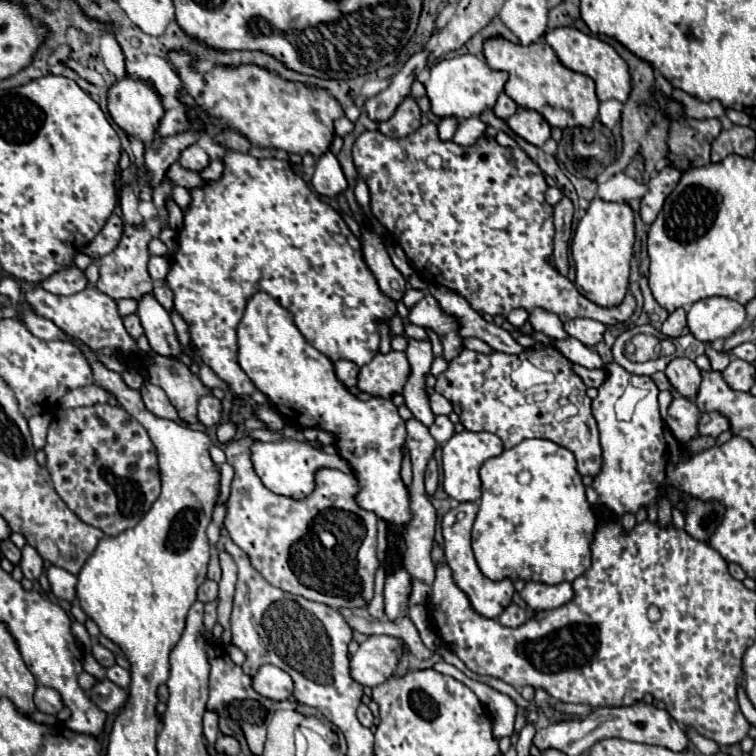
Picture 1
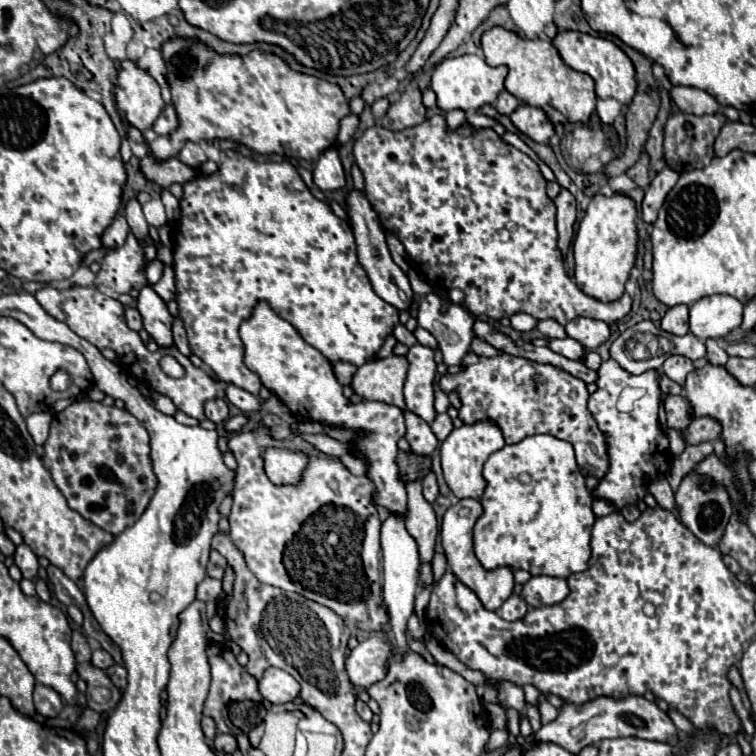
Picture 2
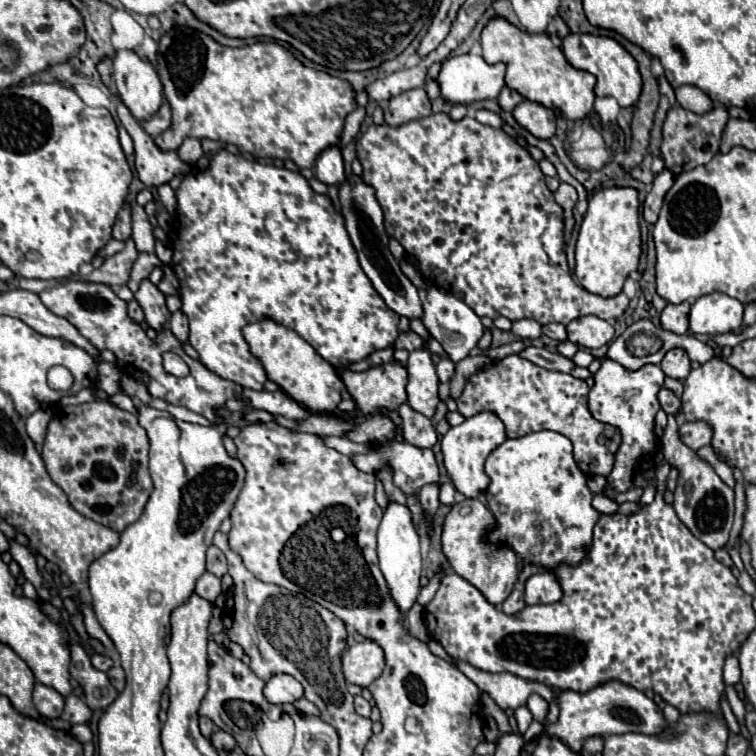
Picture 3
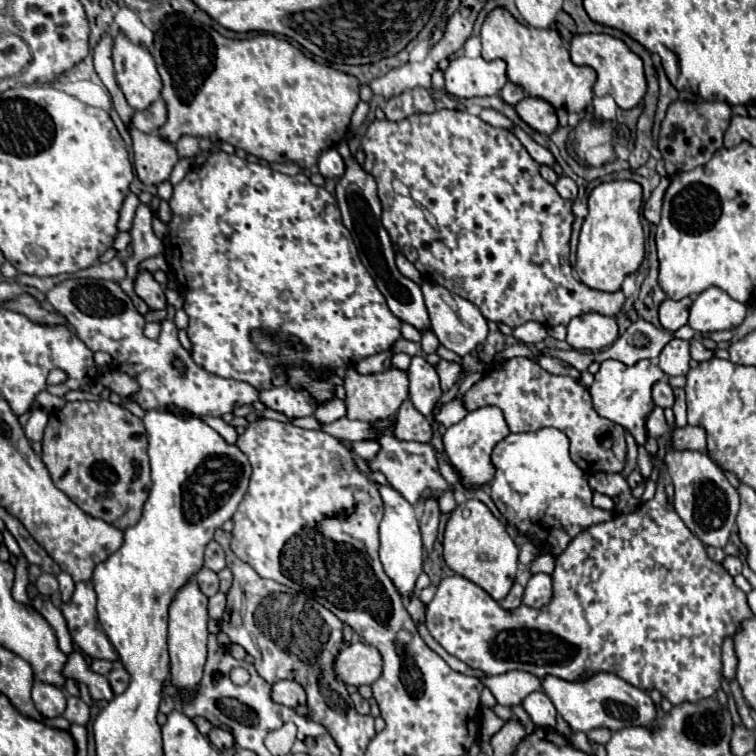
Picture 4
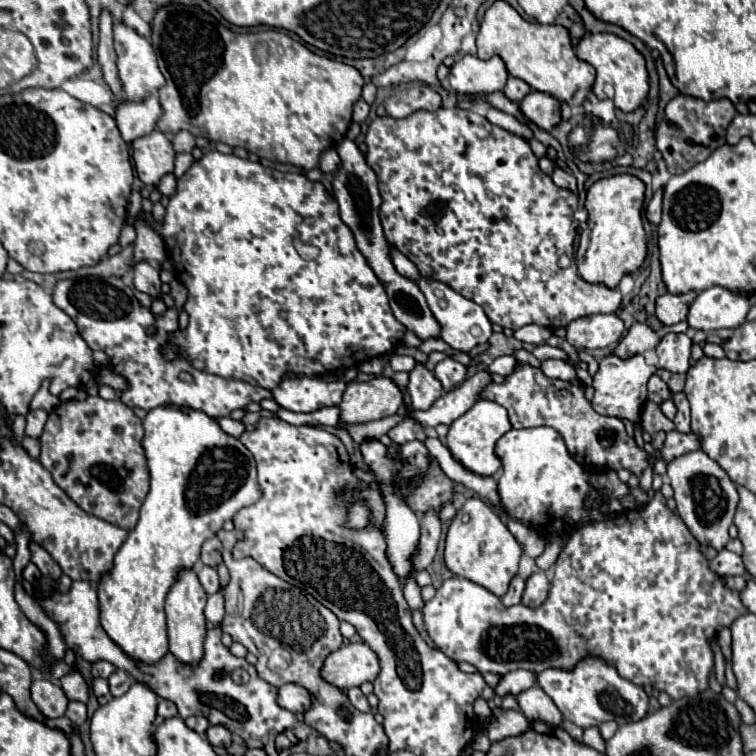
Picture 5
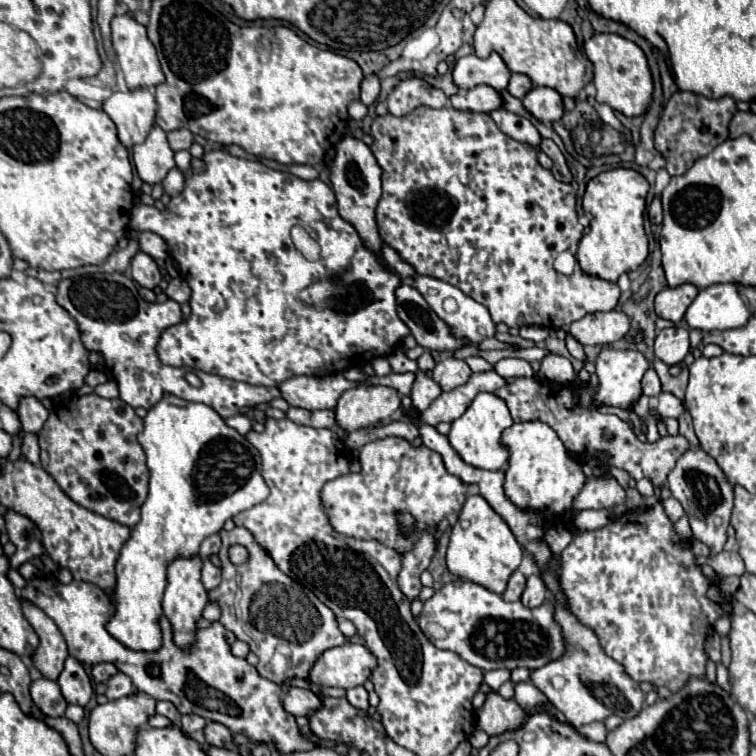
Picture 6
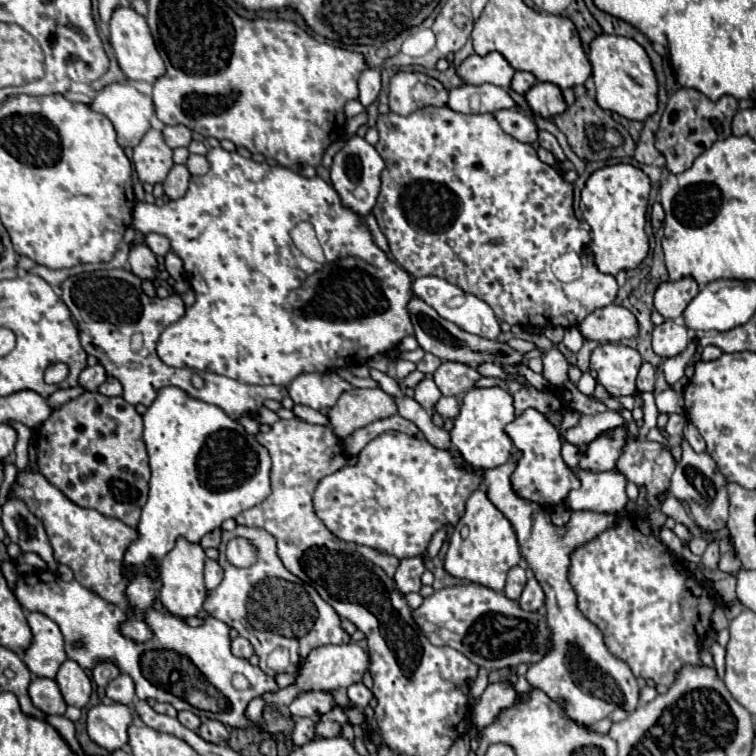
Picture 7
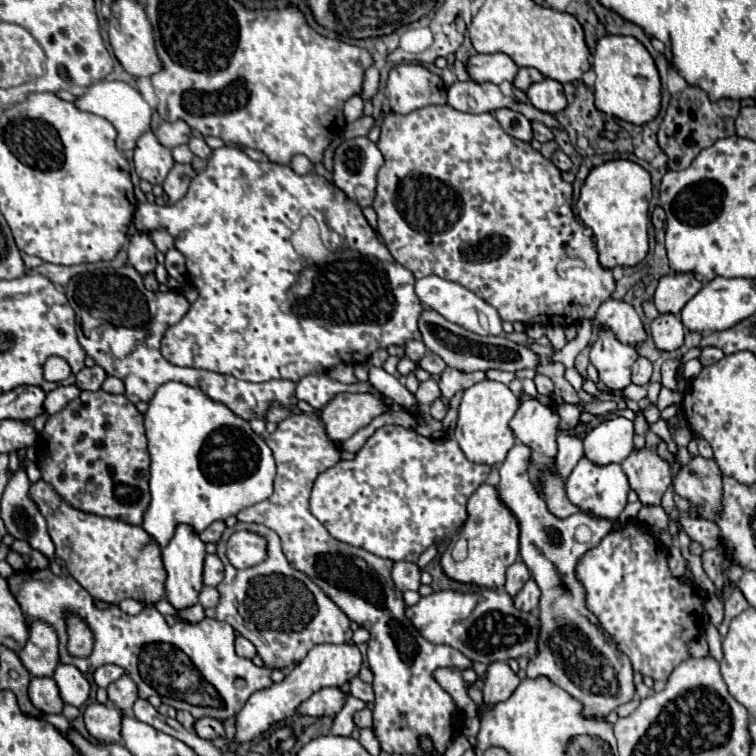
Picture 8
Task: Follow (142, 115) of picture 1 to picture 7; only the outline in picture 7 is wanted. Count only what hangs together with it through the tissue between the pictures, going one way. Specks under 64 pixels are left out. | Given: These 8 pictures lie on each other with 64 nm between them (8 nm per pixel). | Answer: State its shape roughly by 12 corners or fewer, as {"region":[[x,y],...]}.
{"region":[[118,6],[110,44],[126,78],[166,72],[146,18]]}

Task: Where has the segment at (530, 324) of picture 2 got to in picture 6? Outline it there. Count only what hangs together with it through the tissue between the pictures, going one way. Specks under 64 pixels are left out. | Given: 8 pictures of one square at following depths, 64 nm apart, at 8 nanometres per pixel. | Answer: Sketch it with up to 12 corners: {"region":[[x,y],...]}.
{"region":[[524,326],[520,336],[540,342],[548,338],[548,330],[542,326]]}

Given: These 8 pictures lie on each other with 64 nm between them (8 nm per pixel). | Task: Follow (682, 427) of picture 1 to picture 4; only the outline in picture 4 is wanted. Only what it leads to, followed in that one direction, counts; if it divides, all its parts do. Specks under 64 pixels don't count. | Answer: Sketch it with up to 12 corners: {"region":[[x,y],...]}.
{"region":[[658,380],[652,386],[652,400],[660,408],[674,404],[668,382]]}

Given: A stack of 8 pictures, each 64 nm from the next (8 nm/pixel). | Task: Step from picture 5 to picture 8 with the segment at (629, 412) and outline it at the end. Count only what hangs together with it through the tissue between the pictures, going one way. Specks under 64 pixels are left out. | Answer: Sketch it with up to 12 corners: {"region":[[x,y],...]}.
{"region":[[600,326],[590,362],[600,380],[626,388],[636,348]]}

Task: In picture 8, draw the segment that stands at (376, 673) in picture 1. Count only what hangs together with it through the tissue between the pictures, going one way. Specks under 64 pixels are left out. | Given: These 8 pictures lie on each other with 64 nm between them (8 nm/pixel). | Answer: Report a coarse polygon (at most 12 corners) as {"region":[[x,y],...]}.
{"region":[[318,644],[236,714],[244,744],[362,666],[356,644]]}

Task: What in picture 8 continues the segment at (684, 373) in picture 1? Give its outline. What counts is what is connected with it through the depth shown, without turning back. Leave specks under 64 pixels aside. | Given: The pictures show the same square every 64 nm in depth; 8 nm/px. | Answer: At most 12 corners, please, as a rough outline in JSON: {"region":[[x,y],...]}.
{"region":[[676,314],[650,322],[658,350],[676,350],[684,342],[684,326]]}

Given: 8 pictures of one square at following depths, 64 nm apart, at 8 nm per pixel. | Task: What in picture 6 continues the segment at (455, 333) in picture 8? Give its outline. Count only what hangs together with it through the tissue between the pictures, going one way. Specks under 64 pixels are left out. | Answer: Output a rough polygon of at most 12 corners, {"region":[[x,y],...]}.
{"region":[[412,286],[396,290],[400,318],[422,348],[454,354],[456,338]]}

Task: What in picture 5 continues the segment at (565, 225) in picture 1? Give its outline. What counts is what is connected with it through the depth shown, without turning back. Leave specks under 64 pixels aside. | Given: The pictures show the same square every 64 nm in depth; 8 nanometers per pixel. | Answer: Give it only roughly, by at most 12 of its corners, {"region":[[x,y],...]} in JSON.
{"region":[[554,166],[552,180],[560,188],[576,190],[576,178]]}

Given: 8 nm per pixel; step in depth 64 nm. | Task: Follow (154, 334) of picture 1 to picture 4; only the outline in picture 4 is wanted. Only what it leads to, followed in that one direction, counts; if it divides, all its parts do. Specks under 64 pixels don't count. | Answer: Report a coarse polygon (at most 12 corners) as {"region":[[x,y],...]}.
{"region":[[138,270],[136,294],[150,310],[166,308],[164,288],[148,270]]}

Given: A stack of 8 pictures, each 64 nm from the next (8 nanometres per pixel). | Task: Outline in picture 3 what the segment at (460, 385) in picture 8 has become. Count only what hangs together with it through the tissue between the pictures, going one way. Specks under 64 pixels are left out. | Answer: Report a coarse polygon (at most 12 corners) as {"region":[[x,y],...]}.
{"region":[[448,358],[436,364],[440,378],[440,398],[450,396],[450,378],[456,364]]}

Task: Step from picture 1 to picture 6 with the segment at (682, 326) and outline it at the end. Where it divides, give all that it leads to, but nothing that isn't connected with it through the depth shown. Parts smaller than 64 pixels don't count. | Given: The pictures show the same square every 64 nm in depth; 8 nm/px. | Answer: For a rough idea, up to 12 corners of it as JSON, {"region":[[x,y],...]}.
{"region":[[694,284],[666,286],[656,294],[656,314],[680,322],[696,298]]}

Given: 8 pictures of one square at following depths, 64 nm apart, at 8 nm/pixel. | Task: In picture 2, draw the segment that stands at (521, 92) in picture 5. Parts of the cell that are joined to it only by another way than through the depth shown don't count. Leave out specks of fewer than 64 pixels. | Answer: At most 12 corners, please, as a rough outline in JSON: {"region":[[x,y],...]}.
{"region":[[502,90],[494,106],[500,114],[516,110],[518,100]]}

